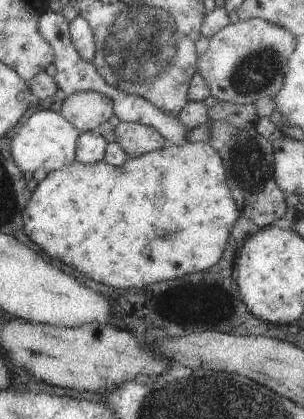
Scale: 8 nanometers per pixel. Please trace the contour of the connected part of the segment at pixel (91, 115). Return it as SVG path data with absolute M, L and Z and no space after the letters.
M74 92L64 100L60 112L80 132L98 130L101 123L108 121L112 117L113 99L98 92Z

